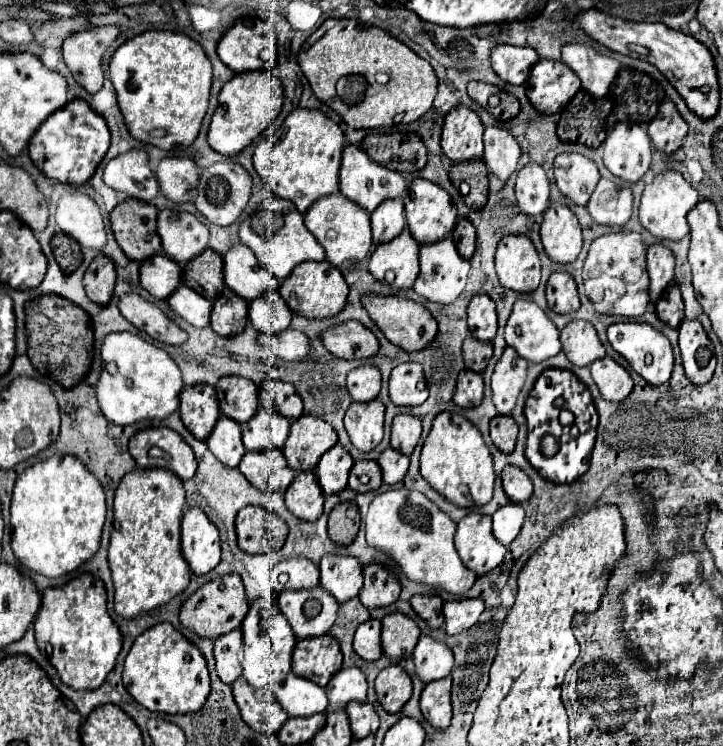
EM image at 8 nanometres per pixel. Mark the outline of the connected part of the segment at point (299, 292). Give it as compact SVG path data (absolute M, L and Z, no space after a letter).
M323 260L323 262L303 262L303 264L299 264L291 272L291 276L281 282L279 294L281 294L281 298L285 300L285 304L289 306L291 312L301 314L305 318L321 320L321 318L331 318L345 308L349 288L347 288L341 272L337 272L327 260Z

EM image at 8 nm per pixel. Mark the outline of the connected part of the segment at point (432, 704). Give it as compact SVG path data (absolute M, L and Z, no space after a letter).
M451 678L433 682L421 692L421 712L425 720L437 728L445 730L451 724Z

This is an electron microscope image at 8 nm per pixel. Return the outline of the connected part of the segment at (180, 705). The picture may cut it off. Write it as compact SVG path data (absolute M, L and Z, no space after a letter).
M169 622L145 630L129 650L123 668L123 686L137 704L161 714L193 714L209 696L207 662L199 648L187 642Z

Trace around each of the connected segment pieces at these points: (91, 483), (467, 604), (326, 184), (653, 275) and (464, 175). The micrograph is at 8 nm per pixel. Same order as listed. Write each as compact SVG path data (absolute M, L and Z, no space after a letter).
M53 456L33 464L17 478L11 498L11 548L15 558L31 572L47 578L77 570L99 550L105 510L105 492L79 458Z
M461 598L461 600L447 602L443 606L447 636L455 636L455 634L467 630L469 626L473 626L479 620L483 610L485 610L485 604L479 598L473 598L473 600Z
M293 110L273 136L261 140L253 154L253 166L263 182L279 198L291 200L305 214L323 196L339 194L339 166L345 136L337 122L319 110Z
M661 244L647 248L647 274L649 274L649 302L651 304L655 304L661 292L671 284L673 268L675 268L675 258L671 250L667 250Z
M463 162L463 164L453 164L451 182L455 188L461 184L469 186L469 192L463 196L465 204L471 208L483 208L487 202L487 168L481 162Z

